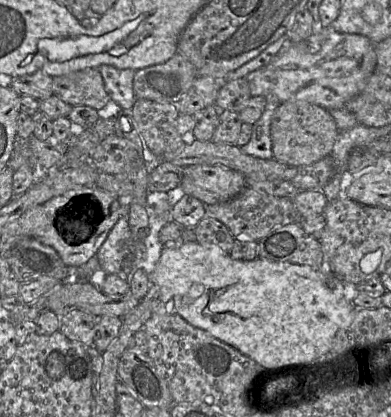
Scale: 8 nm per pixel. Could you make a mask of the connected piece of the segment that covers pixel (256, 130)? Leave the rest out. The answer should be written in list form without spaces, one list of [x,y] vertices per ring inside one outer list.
[[[272,95],[266,96],[262,116],[252,126],[249,142],[240,147],[242,153],[260,159],[272,159],[271,121],[280,102]]]

